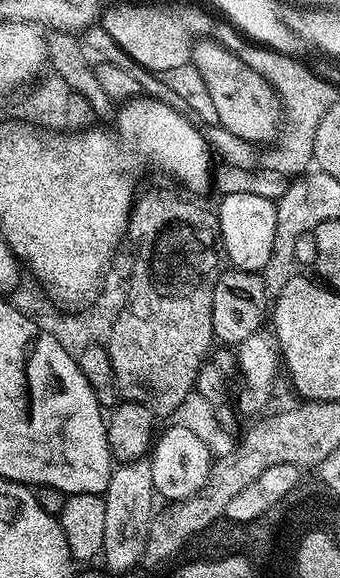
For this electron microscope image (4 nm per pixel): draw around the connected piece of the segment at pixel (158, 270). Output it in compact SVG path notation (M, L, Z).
M149 187L143 191L134 198L133 207L129 210L127 239L133 242L133 268L127 278L132 282L132 292L126 307L114 320L114 327L107 332L107 350L111 357L111 369L115 373L118 396L130 403L141 403L154 416L169 417L194 390L189 379L196 381L193 371L200 371L197 359L206 362L209 346L215 343L211 301L223 270L221 230L216 214L200 207L197 204L200 202L188 194L180 190L172 191L169 187Z

